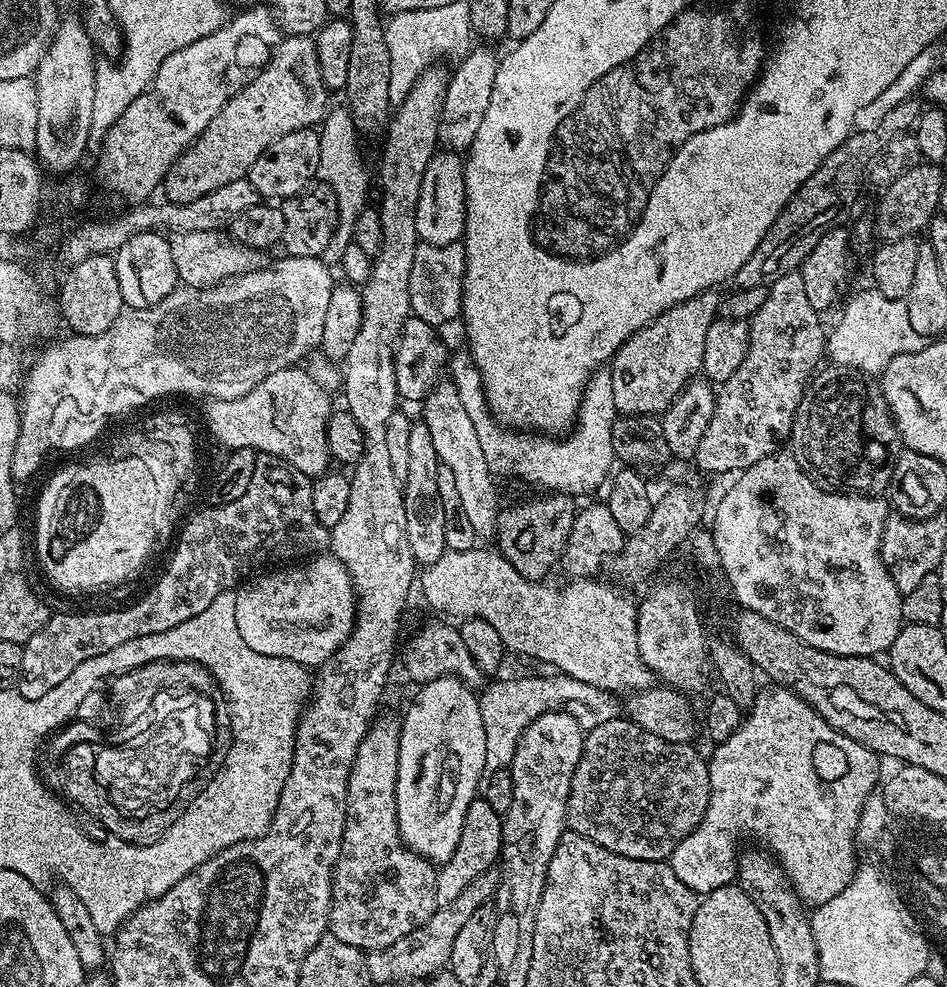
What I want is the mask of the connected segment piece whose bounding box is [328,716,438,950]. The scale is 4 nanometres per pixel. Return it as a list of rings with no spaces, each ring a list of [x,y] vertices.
[[[384,716],[373,719],[368,732],[358,746],[358,754],[352,763],[348,779],[348,813],[342,834],[340,858],[332,870],[332,905],[328,915],[328,932],[334,938],[361,950],[385,948],[390,942],[398,942],[402,934],[410,934],[430,914],[437,910],[436,874],[431,860],[425,860],[417,852],[411,852],[400,840],[396,821],[396,775],[398,774],[398,742],[400,720]]]

